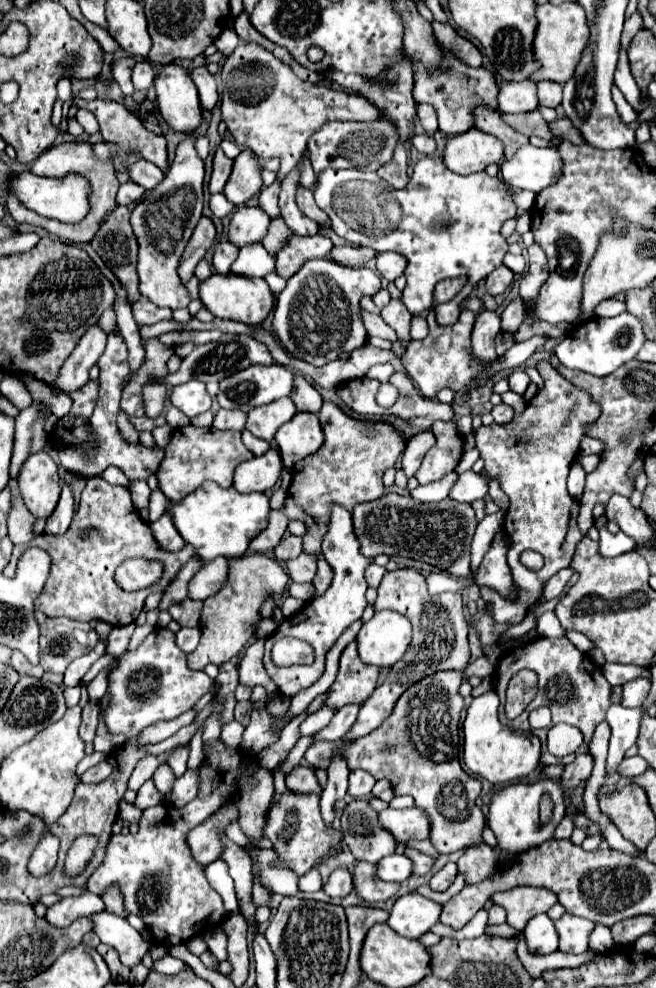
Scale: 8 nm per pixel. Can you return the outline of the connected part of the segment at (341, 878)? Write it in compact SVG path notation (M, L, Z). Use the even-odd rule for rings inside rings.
M336 869L324 885L324 891L330 897L346 897L352 891L352 875L346 869Z

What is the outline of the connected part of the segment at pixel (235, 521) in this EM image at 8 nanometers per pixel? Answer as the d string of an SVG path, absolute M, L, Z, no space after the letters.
M204 483L184 501L168 501L168 507L172 509L174 525L184 537L184 541L194 547L194 553L200 561L208 563L216 557L242 557L248 551L250 541L268 525L270 499L266 493L242 495L234 487L220 489L216 483Z

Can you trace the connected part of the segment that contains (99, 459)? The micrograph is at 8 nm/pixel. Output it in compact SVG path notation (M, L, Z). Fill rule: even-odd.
M116 327L110 335L108 335L108 345L106 345L106 351L104 355L98 359L96 363L100 367L100 395L98 395L98 401L96 401L96 409L90 417L90 425L92 425L92 433L94 435L94 441L96 441L96 455L92 459L86 459L86 451L80 447L72 447L72 449L64 449L60 453L60 465L68 471L74 471L74 473L80 473L84 477L94 477L94 475L100 475L108 465L116 465L118 469L124 471L124 475L128 479L148 479L150 473L158 471L158 465L164 457L162 449L160 447L154 447L154 449L146 449L142 445L128 445L118 427L116 427L116 417L118 417L118 403L120 403L120 395L122 395L122 381L126 379L126 375L130 373L130 365L128 365L128 349L126 349L126 341L120 333L120 329Z

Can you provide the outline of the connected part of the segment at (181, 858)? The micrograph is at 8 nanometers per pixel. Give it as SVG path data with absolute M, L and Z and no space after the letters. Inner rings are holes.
M218 739L214 745L204 745L202 747L204 761L198 767L198 795L194 801L190 801L184 807L172 807L168 803L144 809L140 817L140 831L136 835L114 835L104 863L95 870L87 882L87 888L99 896L102 896L108 887L115 885L120 889L124 897L127 911L144 919L148 929L152 931L152 937L158 945L172 947L188 941L196 933L204 933L212 927L218 927L226 919L226 909L222 905L222 897L210 887L206 875L204 875L204 865L198 865L192 857L192 851L188 847L186 835L190 829L200 825L204 819L208 819L214 811L222 807L224 801L236 797L242 787L242 775L248 779L254 775L256 759L250 759L234 747L226 747L222 739Z

